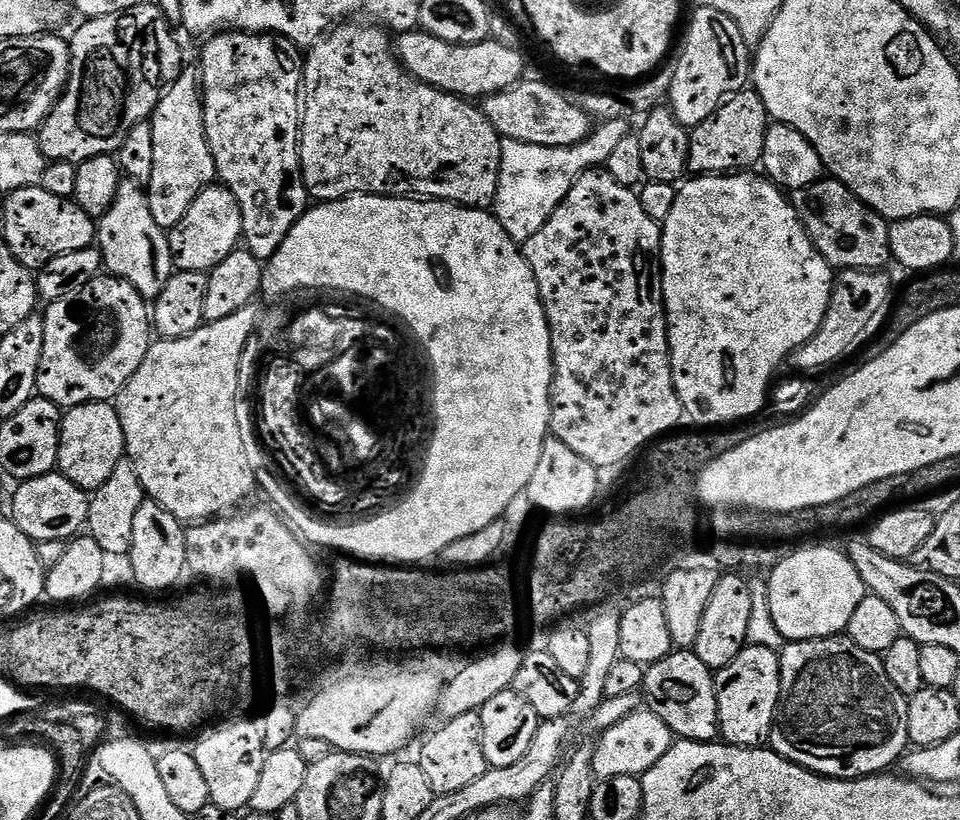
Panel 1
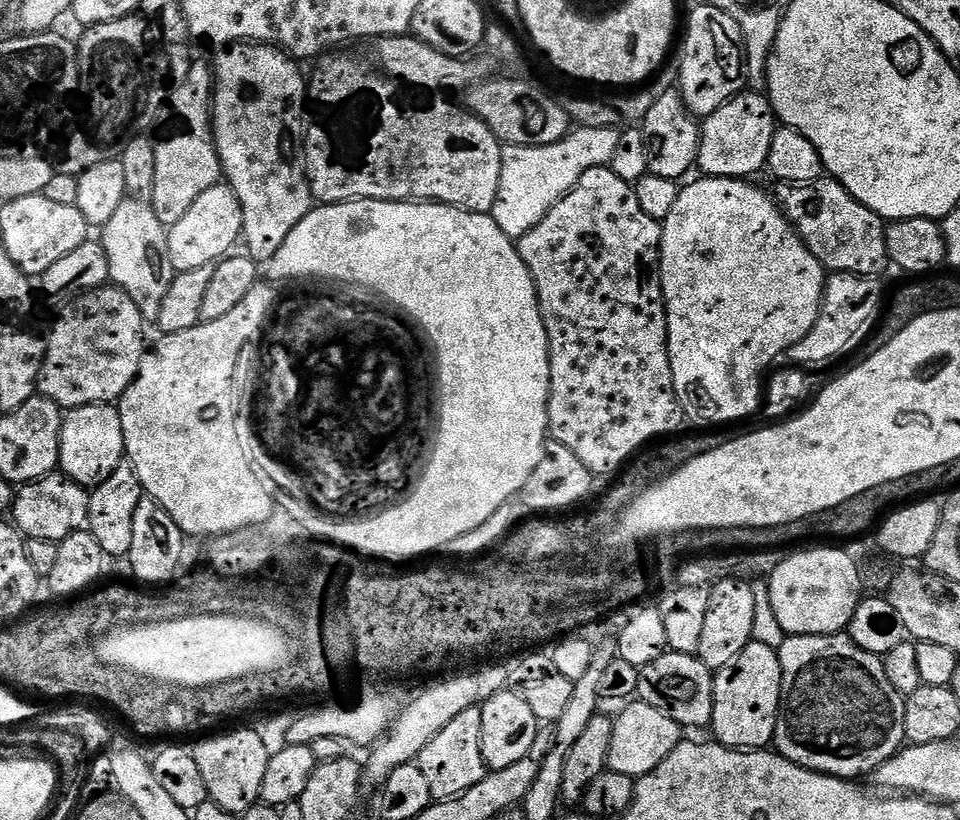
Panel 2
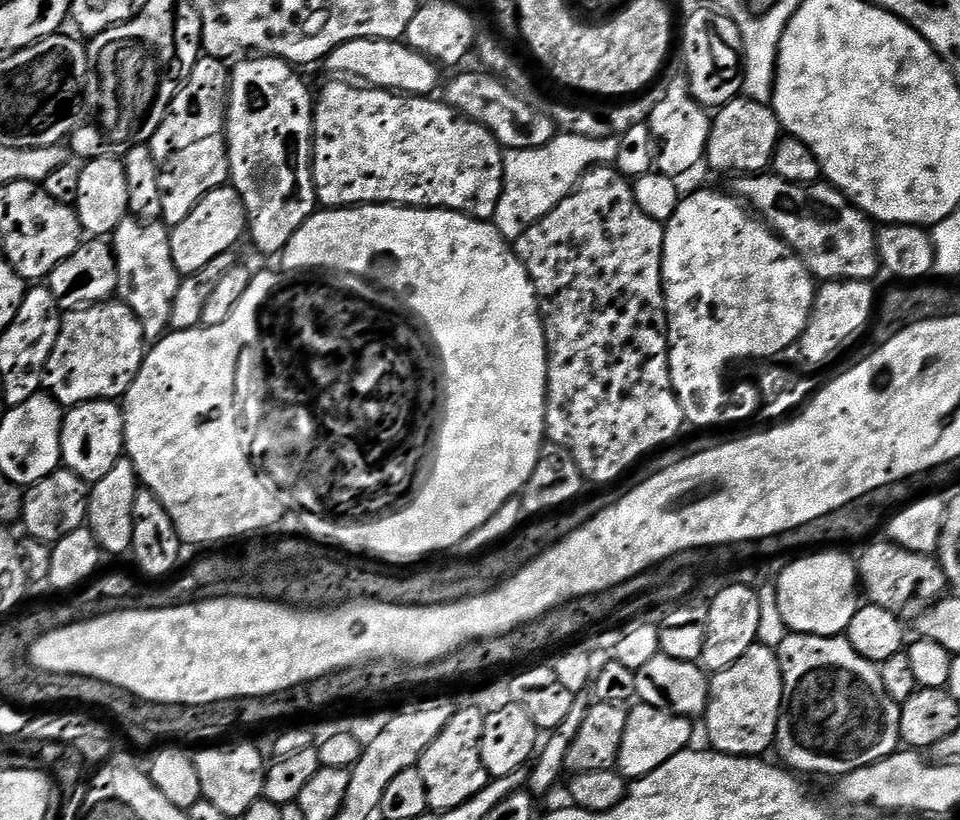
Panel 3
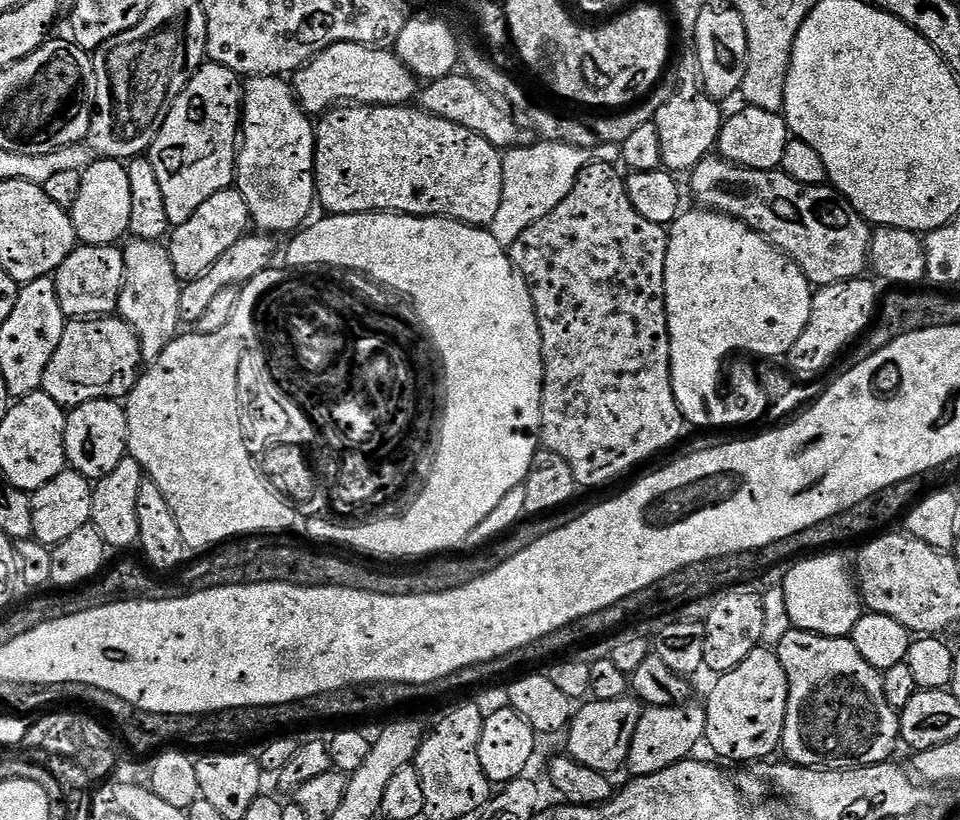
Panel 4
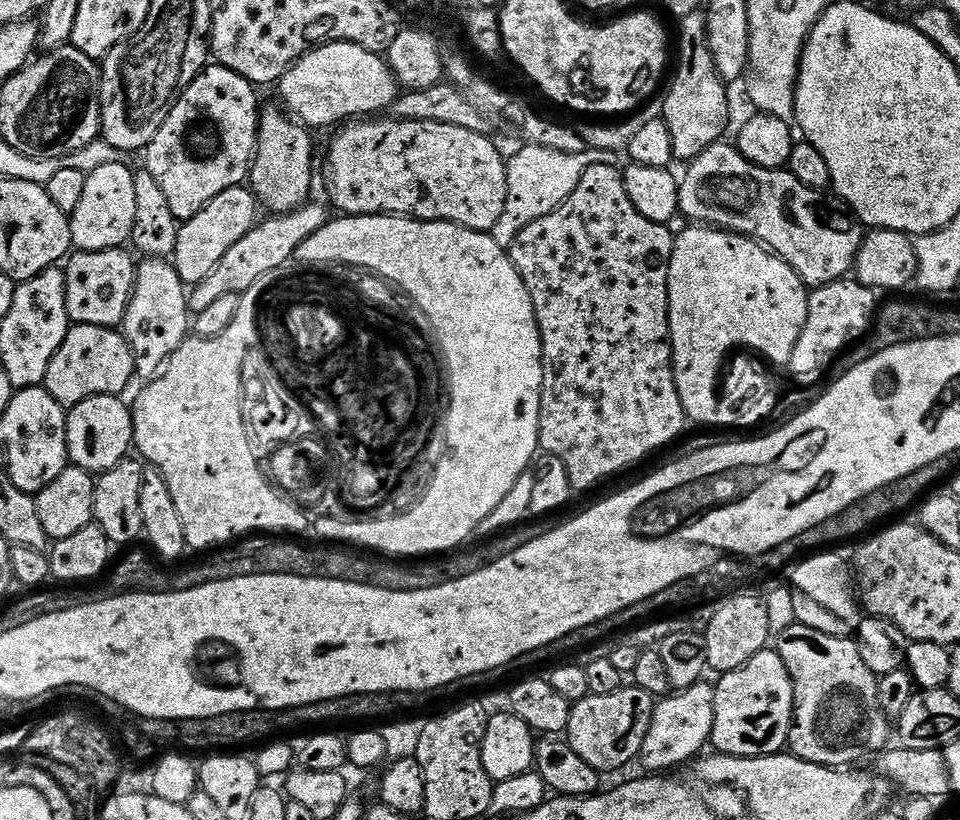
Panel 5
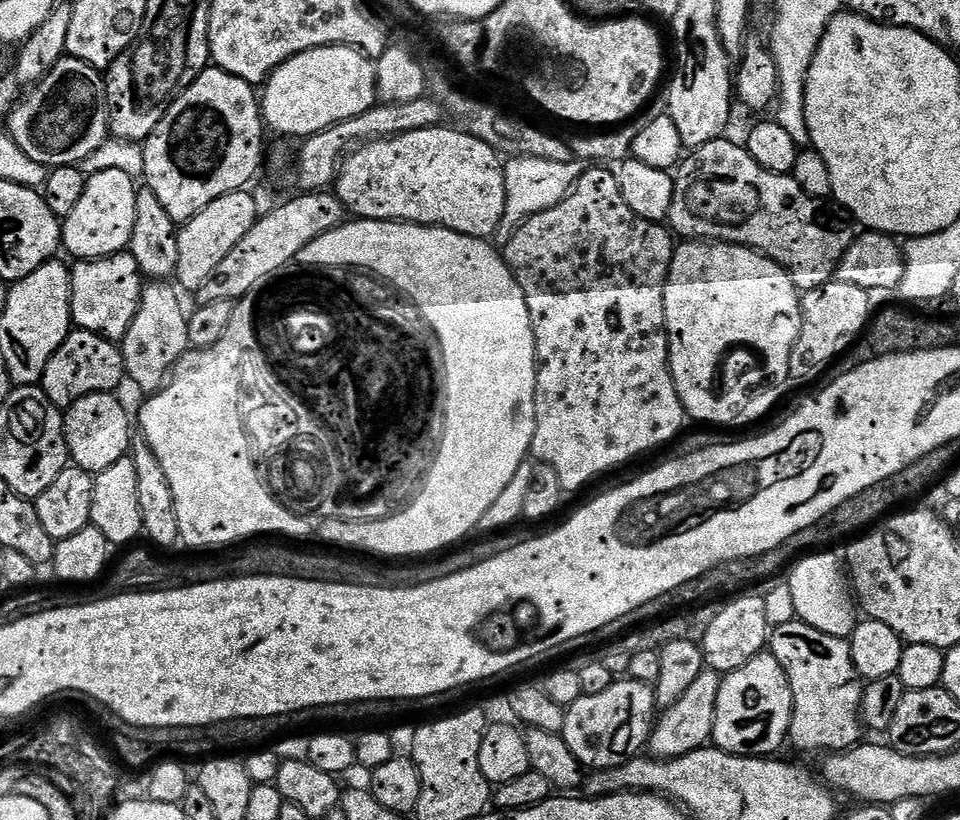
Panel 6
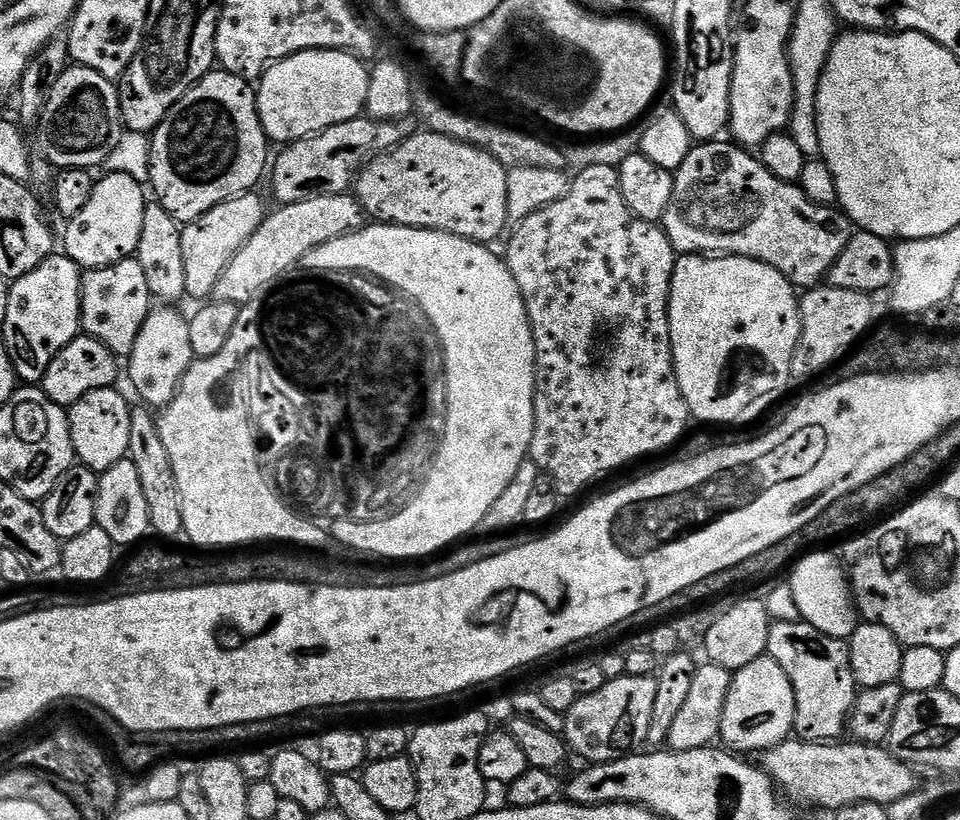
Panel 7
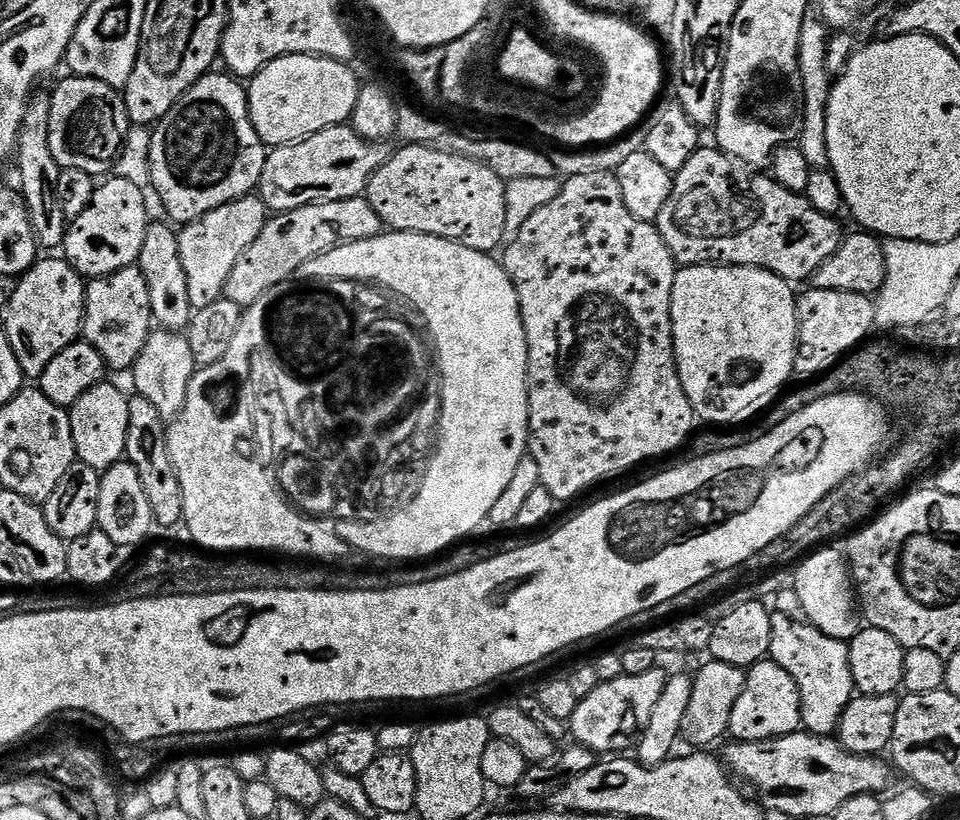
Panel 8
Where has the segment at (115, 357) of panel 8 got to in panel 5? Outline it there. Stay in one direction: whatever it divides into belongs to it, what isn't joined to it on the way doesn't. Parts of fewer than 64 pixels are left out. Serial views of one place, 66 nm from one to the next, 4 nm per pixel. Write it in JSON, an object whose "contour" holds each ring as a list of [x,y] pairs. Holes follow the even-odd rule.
{"contour":[[[127,247],[93,252],[73,251],[63,265],[69,321],[72,324],[119,329],[130,306],[137,267],[137,257]]]}

